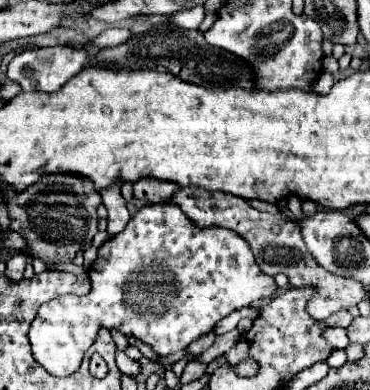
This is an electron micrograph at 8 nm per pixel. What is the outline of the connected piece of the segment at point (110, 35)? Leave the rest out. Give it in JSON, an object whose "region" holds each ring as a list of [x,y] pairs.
{"region":[[[109,28],[105,32],[101,32],[99,36],[95,36],[91,40],[93,46],[99,46],[99,48],[113,48],[113,46],[119,46],[119,44],[125,44],[127,40],[131,40],[135,34],[127,28]]]}

